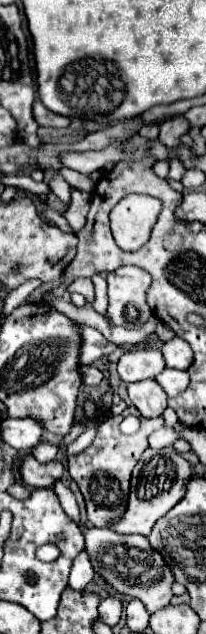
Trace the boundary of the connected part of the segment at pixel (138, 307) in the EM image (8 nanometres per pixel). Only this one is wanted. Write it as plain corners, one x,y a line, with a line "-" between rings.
122,266
108,274
108,318
114,326
140,326
152,310
146,304
146,290
152,282
150,274
136,266

